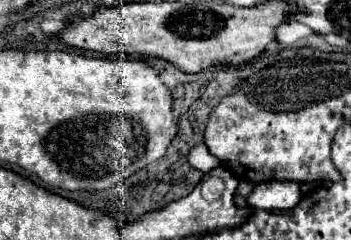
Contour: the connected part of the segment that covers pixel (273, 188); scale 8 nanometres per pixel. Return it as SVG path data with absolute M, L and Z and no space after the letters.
M267 181L253 187L247 197L249 207L273 211L273 209L293 209L301 201L301 189L295 181Z

